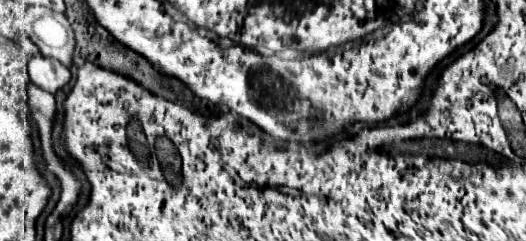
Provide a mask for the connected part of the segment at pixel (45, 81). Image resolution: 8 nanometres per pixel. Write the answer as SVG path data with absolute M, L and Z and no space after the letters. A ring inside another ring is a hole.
M34 55L28 59L28 69L32 83L46 89L48 93L56 93L60 87L64 87L70 81L68 67L64 67L58 59L52 57Z

